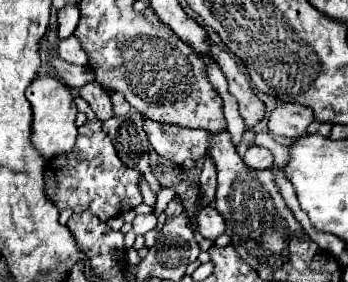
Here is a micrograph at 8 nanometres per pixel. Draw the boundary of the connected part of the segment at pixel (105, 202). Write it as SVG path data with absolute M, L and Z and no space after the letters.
M88 116L86 124L78 128L76 148L66 152L64 156L56 156L56 160L48 160L44 170L46 180L46 198L58 208L72 208L74 212L90 210L102 222L122 214L124 210L136 208L142 204L142 194L138 188L140 172L128 170L112 144L108 134L102 130L102 122L96 116Z

